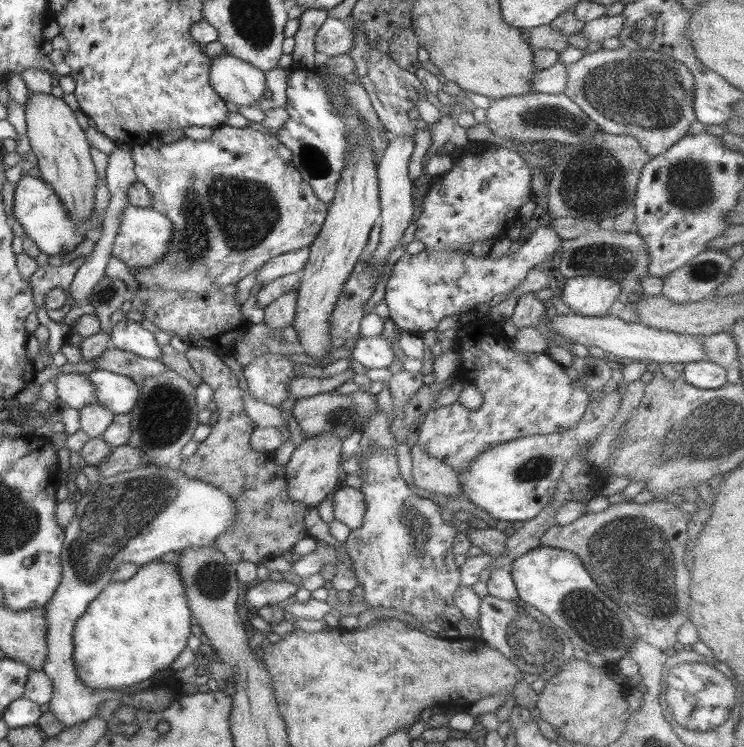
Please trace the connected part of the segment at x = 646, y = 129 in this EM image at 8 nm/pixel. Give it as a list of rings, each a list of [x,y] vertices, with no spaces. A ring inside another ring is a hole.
[[[598,49],[585,52],[573,64],[566,65],[567,80],[562,93],[574,102],[596,125],[601,132],[627,134],[635,137],[641,150],[650,158],[661,154],[675,144],[689,125],[696,121],[693,111],[693,78],[682,62],[673,60],[662,52],[652,50]]]

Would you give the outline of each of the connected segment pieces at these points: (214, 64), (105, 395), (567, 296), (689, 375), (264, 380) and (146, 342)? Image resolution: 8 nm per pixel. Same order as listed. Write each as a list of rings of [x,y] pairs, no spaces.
[[[225,53],[211,57],[210,62],[208,81],[221,100],[232,102],[235,106],[251,106],[256,104],[259,97],[265,96],[266,86],[263,71]]]
[[[93,369],[85,375],[93,385],[95,403],[113,415],[127,414],[137,404],[140,383],[99,369]]]
[[[567,278],[561,301],[573,314],[603,316],[621,293],[620,284],[609,278]]]
[[[707,359],[685,363],[681,378],[701,390],[716,389],[726,383],[725,368]]]
[[[263,354],[253,358],[242,368],[242,375],[248,384],[248,395],[253,400],[278,407],[288,398],[286,382],[296,376],[291,371],[293,365],[286,356],[279,354]]]
[[[123,319],[112,326],[109,332],[111,348],[135,354],[143,359],[161,358],[160,346],[157,345],[154,335],[143,330],[139,323]]]

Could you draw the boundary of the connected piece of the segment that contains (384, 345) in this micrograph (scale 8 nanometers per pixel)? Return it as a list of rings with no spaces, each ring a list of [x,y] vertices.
[[[381,336],[377,337],[360,337],[351,354],[350,359],[359,362],[363,368],[388,368],[395,362],[395,355],[392,347],[395,342],[385,341]]]

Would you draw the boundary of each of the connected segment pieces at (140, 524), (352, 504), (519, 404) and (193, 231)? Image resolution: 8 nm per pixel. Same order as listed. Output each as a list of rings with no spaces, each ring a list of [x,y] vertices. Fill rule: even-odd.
[[[141,465],[130,471],[121,472],[91,482],[83,495],[83,512],[73,516],[64,527],[64,539],[59,556],[61,567],[60,583],[51,598],[44,604],[45,647],[46,656],[41,670],[51,679],[52,697],[48,702],[48,711],[63,723],[66,728],[86,721],[96,714],[97,706],[107,698],[119,699],[123,693],[117,689],[91,690],[76,675],[72,663],[72,634],[75,621],[85,612],[89,603],[111,581],[112,572],[123,562],[143,566],[158,560],[167,552],[179,552],[183,548],[195,548],[211,545],[214,538],[223,532],[234,521],[234,504],[230,495],[217,490],[213,485],[195,478],[187,478],[176,466],[157,468],[152,465]]]
[[[338,485],[331,502],[335,519],[345,524],[350,530],[359,528],[365,510],[363,494],[360,490]]]
[[[476,317],[475,320],[471,323],[462,323],[458,330],[456,332],[453,332],[453,334],[454,338],[453,341],[451,341],[451,344],[453,345],[452,349],[453,352],[455,352],[456,357],[460,359],[458,373],[461,374],[461,378],[464,379],[468,383],[468,385],[474,386],[481,393],[483,402],[480,408],[475,411],[468,410],[457,402],[449,406],[441,406],[437,409],[431,409],[426,413],[425,416],[421,417],[415,427],[419,429],[417,444],[421,445],[424,448],[424,451],[429,456],[432,456],[433,458],[444,462],[446,465],[449,465],[457,474],[459,474],[470,463],[470,460],[477,453],[485,450],[489,445],[498,445],[502,442],[507,442],[529,435],[558,433],[559,431],[562,431],[563,429],[569,428],[571,425],[574,425],[577,422],[577,419],[581,418],[585,413],[585,408],[590,402],[592,394],[583,387],[581,382],[569,379],[564,371],[564,368],[552,361],[546,353],[516,353],[513,350],[513,340],[507,340],[505,335],[500,332],[499,324],[495,324],[493,322],[485,322],[485,320],[481,320],[480,317]]]
[[[221,124],[219,127],[213,128],[211,136],[206,140],[192,140],[189,136],[184,136],[167,144],[160,144],[158,148],[152,148],[147,143],[141,143],[132,147],[132,161],[134,164],[134,180],[140,182],[149,193],[149,207],[170,220],[172,226],[172,237],[164,255],[149,268],[139,268],[139,270],[133,271],[133,279],[139,283],[141,289],[179,290],[179,293],[203,294],[221,287],[235,285],[244,276],[259,271],[270,258],[308,247],[321,230],[328,211],[325,203],[313,194],[312,188],[300,177],[297,169],[292,165],[290,150],[287,150],[287,147],[283,146],[276,136],[261,133],[248,126],[231,128]]]

